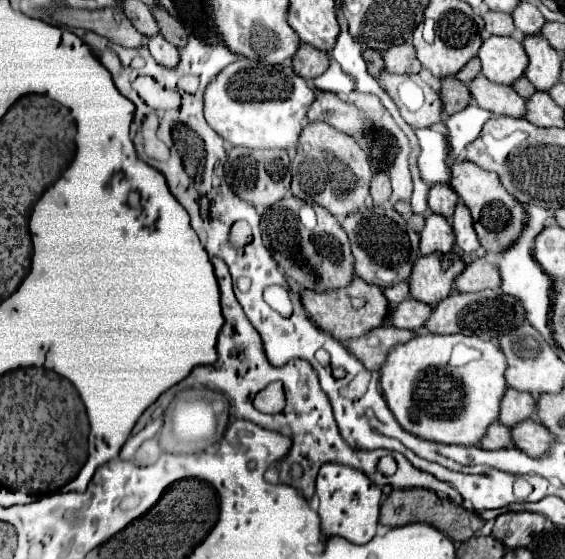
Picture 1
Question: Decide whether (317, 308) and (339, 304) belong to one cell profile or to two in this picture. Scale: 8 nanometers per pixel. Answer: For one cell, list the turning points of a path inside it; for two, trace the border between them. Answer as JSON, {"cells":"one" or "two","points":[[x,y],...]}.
{"cells":"one","points":[[328,309]]}

